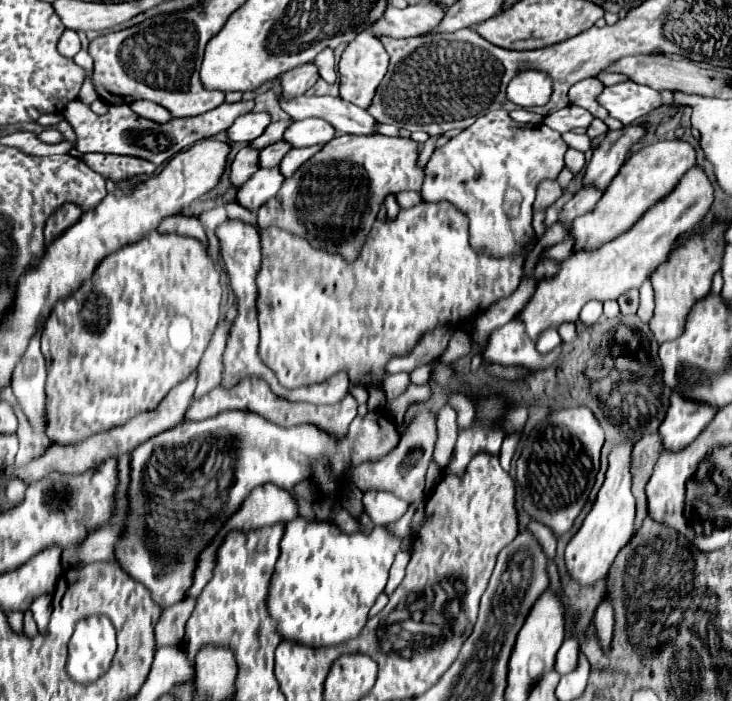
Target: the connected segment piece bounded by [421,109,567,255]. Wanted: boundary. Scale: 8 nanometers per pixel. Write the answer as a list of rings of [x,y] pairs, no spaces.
[[[491,111],[479,117],[471,127],[463,129],[459,135],[449,139],[443,147],[435,149],[429,163],[425,165],[425,181],[421,187],[423,201],[451,201],[469,217],[471,243],[477,249],[485,249],[491,255],[509,255],[517,253],[531,237],[531,205],[535,201],[535,189],[543,179],[555,179],[563,169],[563,155],[567,143],[561,139],[561,133],[539,123],[517,123],[509,117],[507,111]]]

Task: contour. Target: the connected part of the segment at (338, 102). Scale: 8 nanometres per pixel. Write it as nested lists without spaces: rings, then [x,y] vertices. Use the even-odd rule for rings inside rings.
[[[279,97],[279,105],[297,121],[307,117],[319,117],[333,125],[339,133],[349,135],[375,135],[377,133],[377,121],[361,107],[341,99],[341,97],[307,97],[293,101],[283,101]]]

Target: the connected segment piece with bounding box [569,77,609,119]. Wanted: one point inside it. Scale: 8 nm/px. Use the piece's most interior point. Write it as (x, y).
(584, 93)

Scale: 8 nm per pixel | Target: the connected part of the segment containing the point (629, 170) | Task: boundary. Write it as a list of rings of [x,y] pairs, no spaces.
[[[679,139],[659,141],[633,153],[621,171],[613,177],[595,209],[573,221],[571,237],[575,241],[573,251],[593,251],[607,241],[627,233],[655,203],[665,199],[681,181],[681,177],[695,165],[695,149]]]

